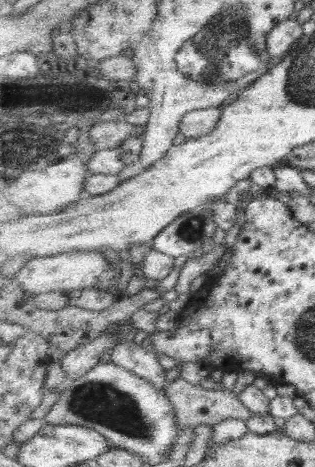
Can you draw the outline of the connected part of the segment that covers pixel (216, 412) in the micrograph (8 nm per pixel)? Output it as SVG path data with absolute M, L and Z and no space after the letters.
M176 378L166 387L166 392L169 401L174 405L176 411L175 424L177 428L198 427L206 425L212 427L221 421L227 419L243 419L249 420L254 416L254 412L240 403L238 396L228 388L204 389L199 385L192 385L190 381L185 381L182 378Z

